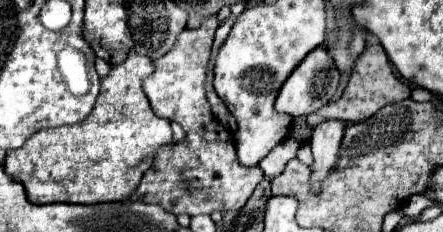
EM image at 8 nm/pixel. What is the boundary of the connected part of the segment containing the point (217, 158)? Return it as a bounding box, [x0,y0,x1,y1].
[131,16,263,216]

